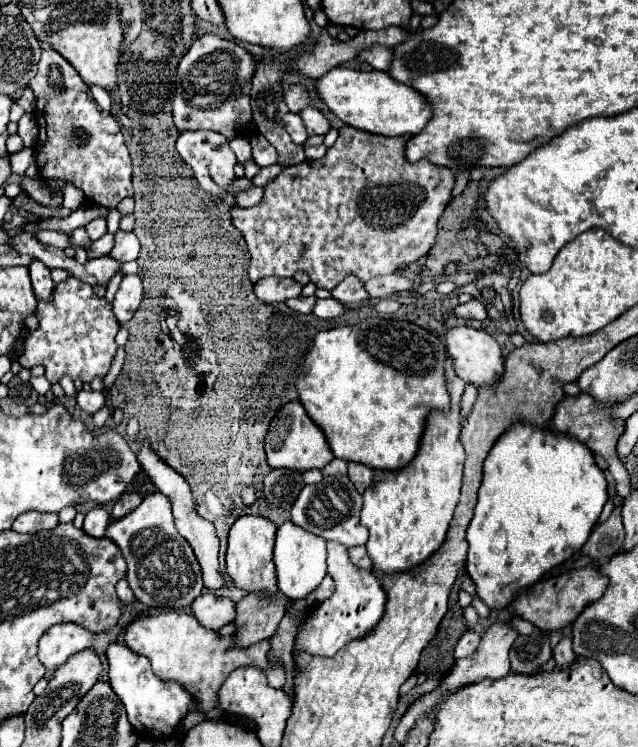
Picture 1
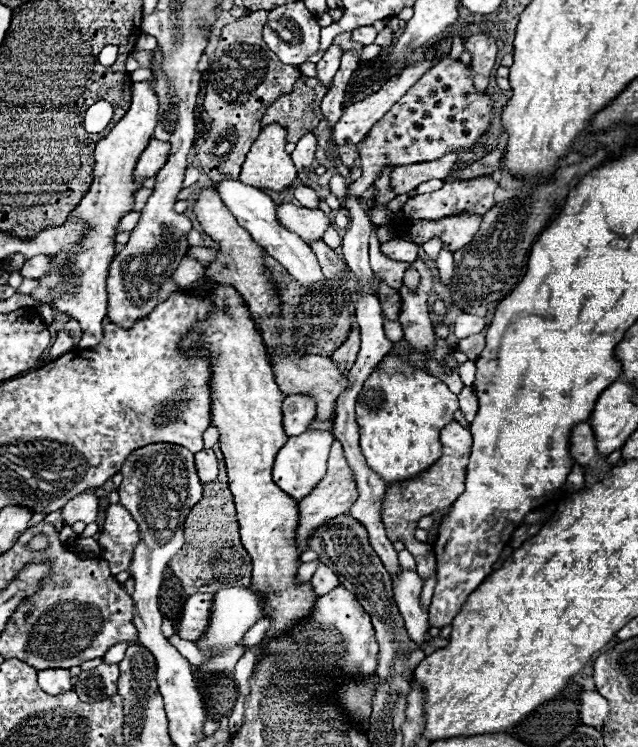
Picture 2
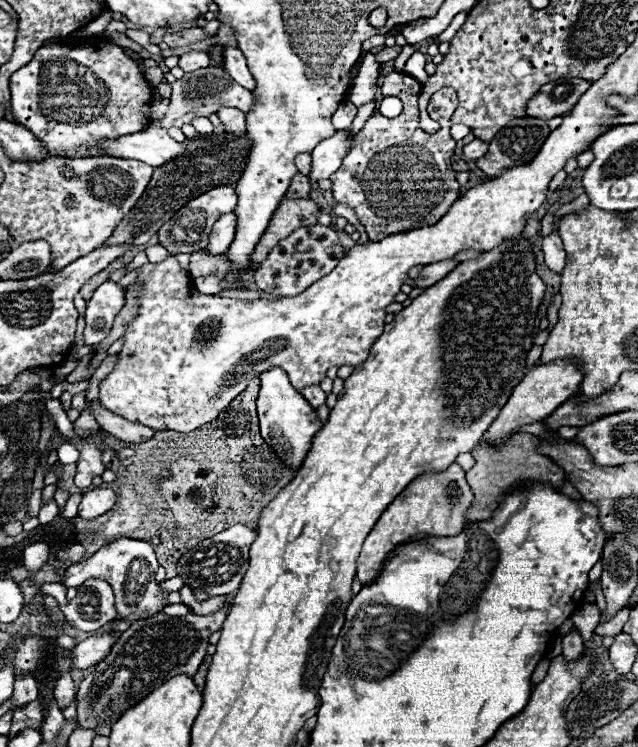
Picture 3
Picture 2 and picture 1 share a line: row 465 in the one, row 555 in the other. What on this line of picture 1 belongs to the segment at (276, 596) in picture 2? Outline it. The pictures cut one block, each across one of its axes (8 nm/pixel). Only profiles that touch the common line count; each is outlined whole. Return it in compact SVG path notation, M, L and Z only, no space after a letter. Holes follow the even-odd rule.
M240 516L228 534L228 550L226 550L226 574L232 586L244 590L244 592L256 592L256 590L270 590L276 592L276 568L272 560L274 550L274 538L276 538L276 526L268 518L262 516Z

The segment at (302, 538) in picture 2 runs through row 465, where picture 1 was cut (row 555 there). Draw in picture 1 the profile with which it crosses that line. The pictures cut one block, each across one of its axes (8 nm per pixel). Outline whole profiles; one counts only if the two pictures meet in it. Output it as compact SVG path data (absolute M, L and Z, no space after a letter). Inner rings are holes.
M328 542L328 574L336 582L334 594L322 604L314 606L300 626L294 640L294 654L336 654L344 644L368 636L386 612L386 592L380 580L370 570L354 568L346 546Z

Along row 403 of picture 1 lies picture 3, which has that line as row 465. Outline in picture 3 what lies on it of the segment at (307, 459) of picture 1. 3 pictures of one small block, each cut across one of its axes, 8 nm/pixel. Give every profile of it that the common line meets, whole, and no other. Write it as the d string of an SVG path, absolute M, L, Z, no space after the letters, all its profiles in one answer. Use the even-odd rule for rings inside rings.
M282 368L264 370L258 378L260 378L260 392L256 404L258 404L262 438L266 438L266 442L290 468L298 470L298 466L302 464L304 456L310 450L310 442L314 434L322 428L322 420L318 418L316 410L302 398L302 394L290 386L288 376Z

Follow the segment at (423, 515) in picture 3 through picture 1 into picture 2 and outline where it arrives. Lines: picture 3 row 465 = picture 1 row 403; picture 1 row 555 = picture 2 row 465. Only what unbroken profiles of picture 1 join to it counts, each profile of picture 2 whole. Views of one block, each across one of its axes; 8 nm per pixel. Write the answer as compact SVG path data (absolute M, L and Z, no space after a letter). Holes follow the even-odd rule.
M404 348L386 354L364 382L356 402L362 454L386 486L416 478L442 456L440 430L454 420L454 412L458 410L456 394L440 378L412 366L406 356L408 350Z

